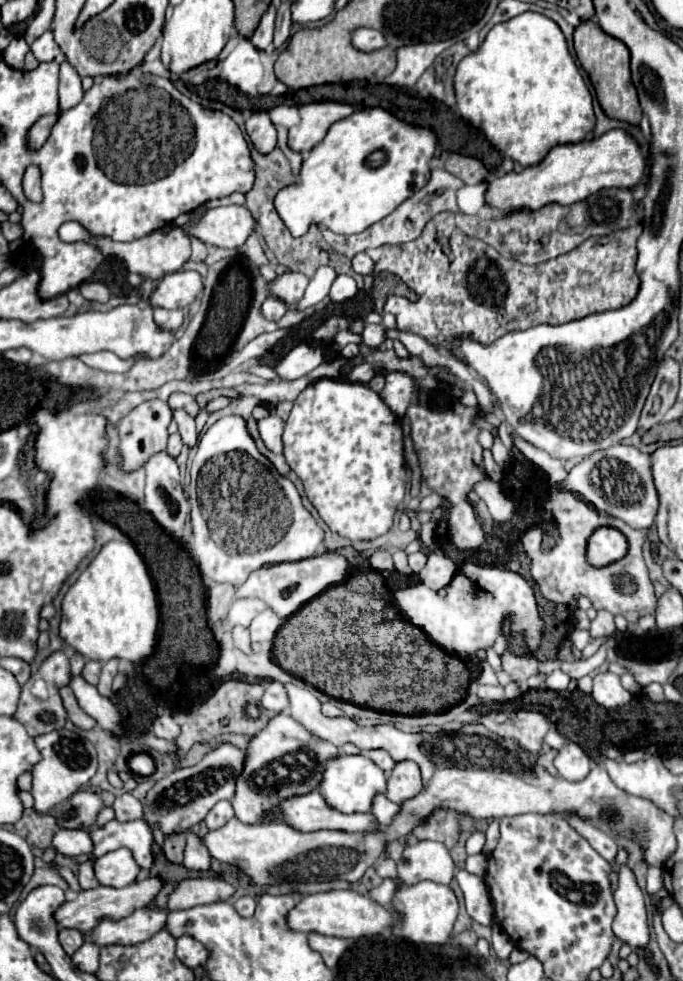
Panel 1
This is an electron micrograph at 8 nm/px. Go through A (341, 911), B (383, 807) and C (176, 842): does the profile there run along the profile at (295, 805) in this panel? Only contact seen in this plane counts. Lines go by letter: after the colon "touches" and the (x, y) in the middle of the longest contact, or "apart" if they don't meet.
A: apart
B: touches (376, 820)
C: apart

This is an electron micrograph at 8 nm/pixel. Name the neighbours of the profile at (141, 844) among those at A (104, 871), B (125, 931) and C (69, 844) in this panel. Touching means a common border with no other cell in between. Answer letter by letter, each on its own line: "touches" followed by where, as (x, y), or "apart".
A: touches (117, 849)
B: apart
C: touches (89, 851)

